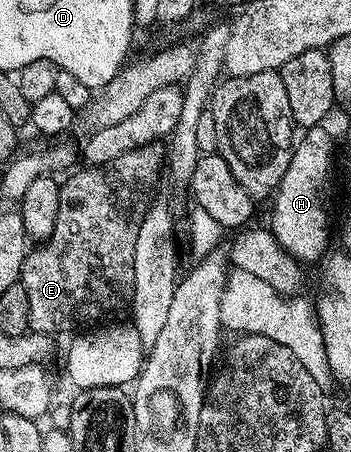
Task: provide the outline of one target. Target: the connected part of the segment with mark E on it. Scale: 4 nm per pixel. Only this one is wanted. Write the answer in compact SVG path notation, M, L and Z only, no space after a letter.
M161 144L136 147L103 165L82 167L79 173L71 172L71 177L59 184L60 211L56 211L56 227L52 227L48 240L27 252L20 278L24 291L28 291L28 319L33 332L55 335L69 329L78 331L101 322L106 319L101 317L117 309L129 310L136 279L136 271L132 271L136 235L146 210L151 208L150 196L158 185L158 172L163 172L166 160L167 150Z

